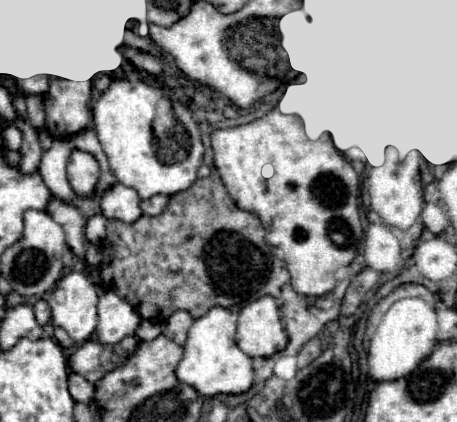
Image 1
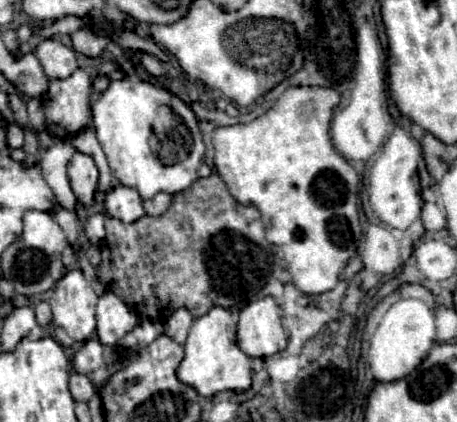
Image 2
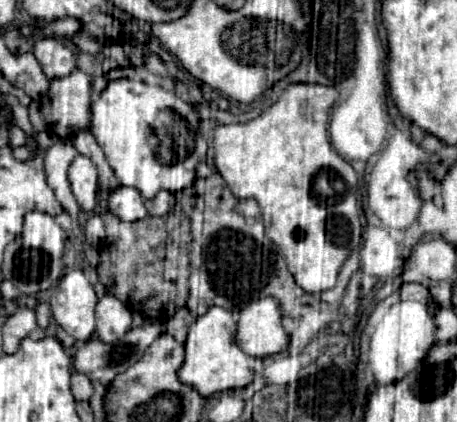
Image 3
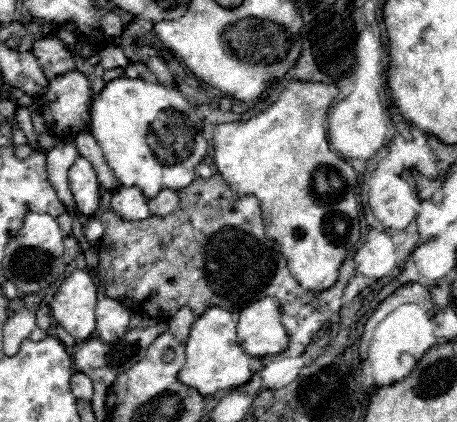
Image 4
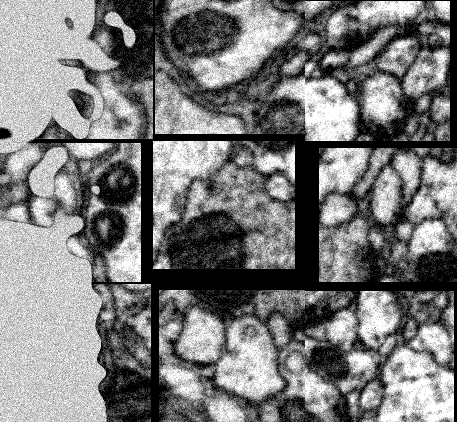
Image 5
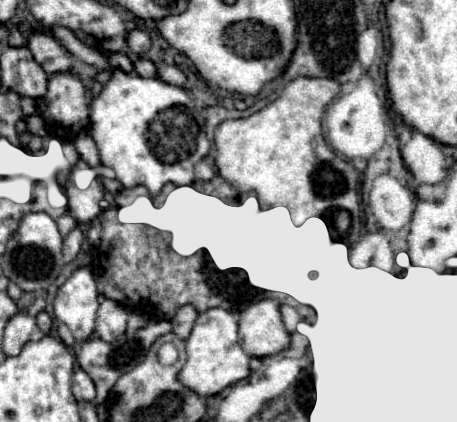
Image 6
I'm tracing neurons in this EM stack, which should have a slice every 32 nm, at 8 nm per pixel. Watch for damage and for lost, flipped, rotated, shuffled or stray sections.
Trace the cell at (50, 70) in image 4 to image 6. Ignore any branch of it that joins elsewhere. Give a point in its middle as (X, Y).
(47, 51)

